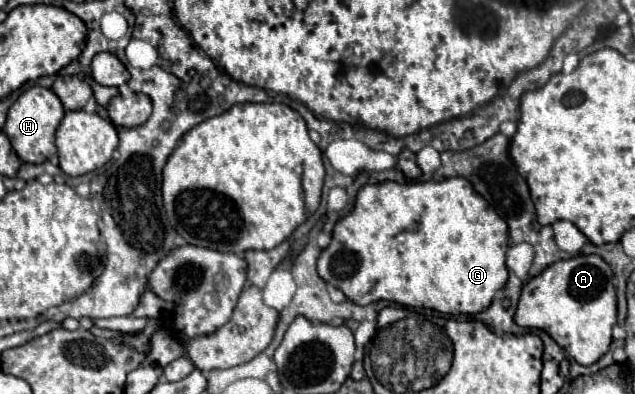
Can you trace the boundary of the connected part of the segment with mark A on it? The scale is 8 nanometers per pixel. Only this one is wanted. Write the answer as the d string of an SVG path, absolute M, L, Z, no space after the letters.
M577 255L565 261L557 261L555 265L549 265L543 273L535 275L523 285L513 319L521 327L547 331L553 337L553 341L567 353L567 357L575 359L579 365L591 365L609 351L611 329L617 323L617 297L611 281L613 271L599 255Z

